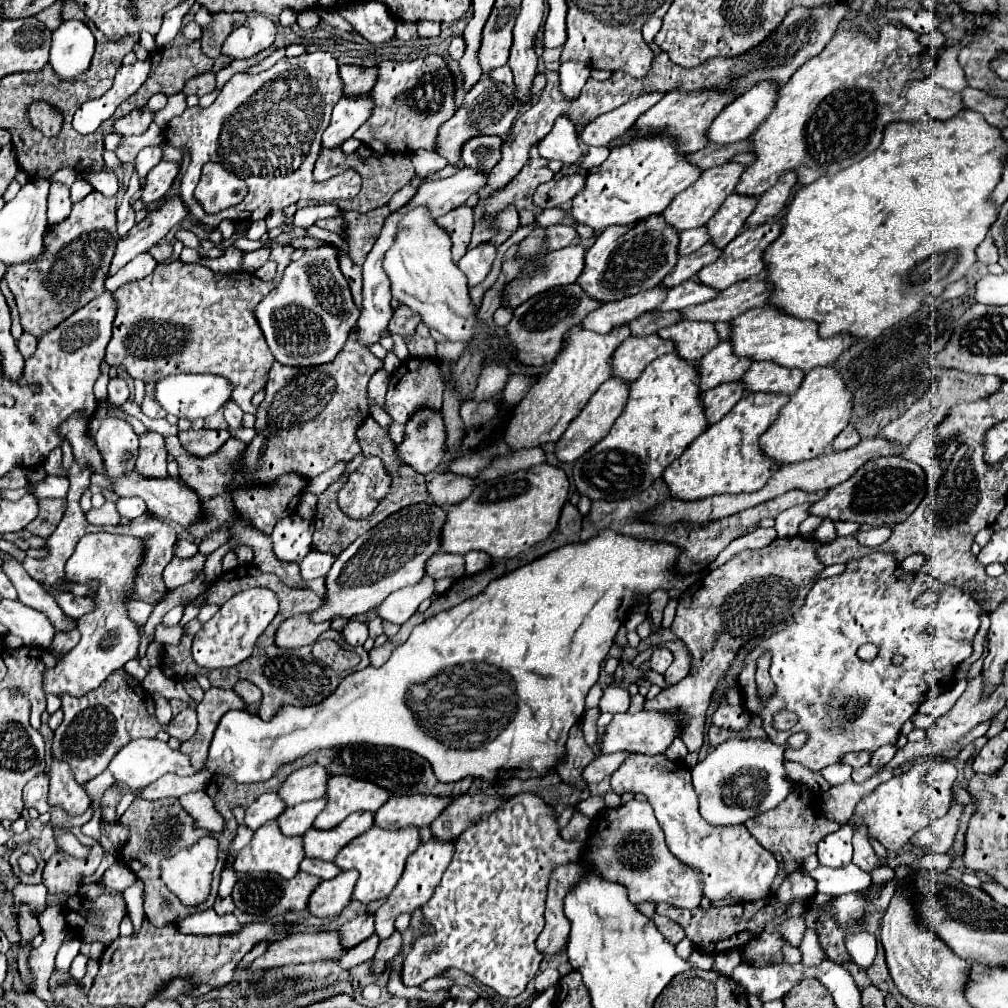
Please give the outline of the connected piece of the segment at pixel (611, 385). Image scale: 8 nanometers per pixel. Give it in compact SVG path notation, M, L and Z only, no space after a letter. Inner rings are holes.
M608 378L598 390L596 394L588 400L588 404L582 408L582 412L570 422L570 426L566 428L566 432L562 434L562 438L556 442L556 458L560 462L574 462L576 458L580 458L586 450L590 450L596 442L600 442L608 430L612 428L614 420L622 414L624 404L628 400L628 390L630 386L618 378Z

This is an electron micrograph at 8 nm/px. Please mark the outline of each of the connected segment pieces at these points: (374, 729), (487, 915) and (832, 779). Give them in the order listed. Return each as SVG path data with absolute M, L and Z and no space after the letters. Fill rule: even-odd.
M602 530L602 534L594 536L590 542L584 542L584 544L562 546L560 550L554 550L554 552L490 582L490 588L486 588L480 596L470 598L470 600L418 624L412 630L410 638L392 652L392 656L388 658L388 662L384 666L380 666L380 668L368 666L360 672L346 676L342 680L342 684L338 686L338 690L316 706L308 706L308 708L284 706L270 722L264 722L258 718L258 714L252 714L246 710L226 712L220 718L218 728L214 732L214 738L212 738L212 744L210 744L208 770L212 774L232 776L236 782L244 782L244 784L264 782L270 776L274 776L278 766L294 762L294 758L300 758L302 754L308 754L310 750L348 746L350 742L366 742L366 744L374 744L374 746L394 746L394 748L416 752L418 756L426 758L432 764L434 774L440 782L458 782L466 776L482 778L488 784L494 784L496 780L508 780L508 778L520 778L520 780L544 778L548 772L556 770L556 766L566 758L564 746L568 740L568 732L580 720L580 716L584 712L586 694L596 684L598 674L600 674L600 664L606 658L610 646L614 644L614 636L616 636L620 624L628 618L628 614L632 610L632 598L648 596L650 592L658 590L658 588L686 590L698 580L696 574L692 574L690 578L678 578L678 574L670 574L670 562L674 562L676 556L678 556L678 550L674 550L674 546L666 546L666 542L642 542L636 538L626 538L622 534L614 534L612 530ZM414 686L424 686L424 688L428 688L428 692L410 692Z
M516 794L502 802L486 820L476 822L466 828L454 842L454 856L446 872L442 874L440 884L434 890L434 896L422 908L428 924L432 926L430 934L422 934L414 940L410 954L404 962L404 984L420 986L428 978L444 974L448 968L460 968L484 986L500 992L504 998L520 996L528 982L536 976L540 962L544 960L542 952L536 948L536 938L544 930L544 906L546 906L546 888L552 870L560 864L578 862L586 848L586 842L566 842L558 836L558 824L552 810L534 794ZM424 948L438 948L430 958L424 954Z
M838 762L838 764L834 764L834 766L828 766L828 768L822 770L820 774L830 782L830 786L838 786L838 784L844 784L844 782L850 782L850 780L852 780L852 778L850 778L852 766Z

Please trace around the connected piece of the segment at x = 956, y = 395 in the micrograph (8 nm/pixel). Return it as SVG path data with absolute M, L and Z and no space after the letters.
M946 370L938 376L936 384L920 398L916 400L910 410L906 410L904 416L900 416L898 420L890 422L888 426L884 426L878 436L888 440L890 444L908 444L922 428L926 428L928 424L936 424L940 422L942 418L946 418L950 406L958 404L958 402L972 402L972 400L978 400L978 398L984 398L984 396L990 396L994 394L994 390L998 390L998 386L1002 384L1000 378L994 378L994 376L972 376L972 374L962 374L960 370Z

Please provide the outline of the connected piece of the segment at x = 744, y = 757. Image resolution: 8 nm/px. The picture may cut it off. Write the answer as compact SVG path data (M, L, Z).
M726 740L692 768L692 778L700 814L714 826L744 824L748 818L776 808L794 790L794 782L784 770L784 746L772 740Z

